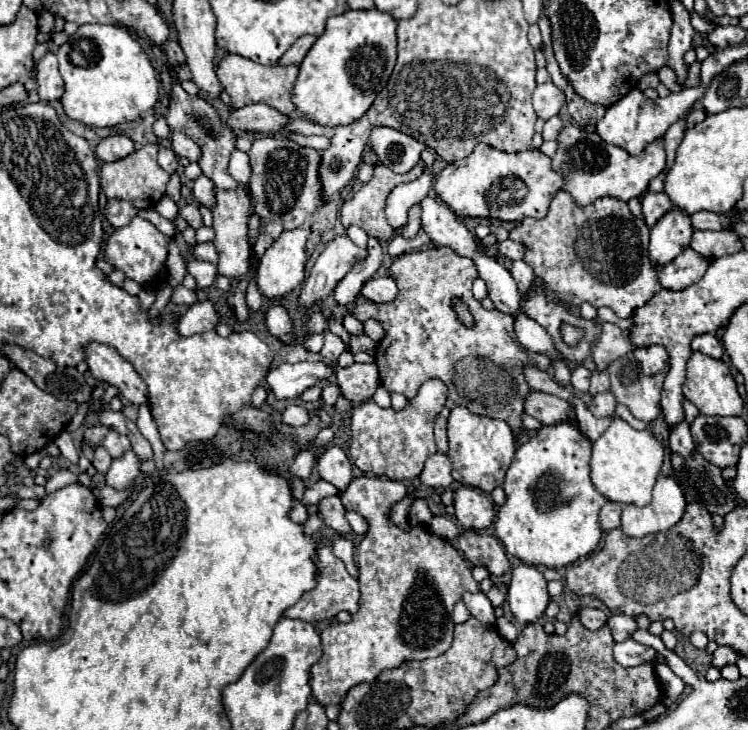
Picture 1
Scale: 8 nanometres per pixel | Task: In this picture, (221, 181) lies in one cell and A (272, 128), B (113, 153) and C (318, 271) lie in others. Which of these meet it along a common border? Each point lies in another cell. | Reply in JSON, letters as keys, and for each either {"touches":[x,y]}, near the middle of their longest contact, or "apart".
{"A":{"touches":[231,127]},"B":"apart","C":"apart"}

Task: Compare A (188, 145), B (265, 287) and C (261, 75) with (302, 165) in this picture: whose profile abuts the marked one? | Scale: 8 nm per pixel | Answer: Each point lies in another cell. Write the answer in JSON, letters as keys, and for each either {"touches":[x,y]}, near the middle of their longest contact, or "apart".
{"A":"apart","B":{"touches":[277,240]},"C":"apart"}

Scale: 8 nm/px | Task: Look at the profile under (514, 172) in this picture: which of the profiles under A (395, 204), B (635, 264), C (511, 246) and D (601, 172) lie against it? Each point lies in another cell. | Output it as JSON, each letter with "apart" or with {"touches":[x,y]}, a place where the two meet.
{"A":{"touches":[433,183]},"B":{"touches":[546,212]},"C":"apart","D":{"touches":[558,172]}}

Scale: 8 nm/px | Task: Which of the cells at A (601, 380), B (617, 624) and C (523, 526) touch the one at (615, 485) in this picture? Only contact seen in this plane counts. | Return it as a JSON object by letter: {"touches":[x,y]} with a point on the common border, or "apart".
{"A":"apart","B":"apart","C":{"touches":[590,476]}}

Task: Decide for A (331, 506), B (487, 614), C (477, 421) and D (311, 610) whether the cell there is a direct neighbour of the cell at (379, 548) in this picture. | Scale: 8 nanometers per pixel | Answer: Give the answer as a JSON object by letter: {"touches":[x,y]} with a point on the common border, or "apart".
{"A":{"touches":[341,503]},"B":{"touches":[470,592]},"C":"apart","D":{"touches":[359,596]}}

